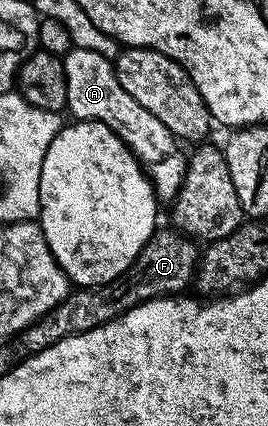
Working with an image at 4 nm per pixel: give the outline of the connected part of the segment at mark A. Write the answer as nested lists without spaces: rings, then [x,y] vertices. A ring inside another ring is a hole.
[[[71,46],[67,55],[61,56],[64,65],[64,77],[68,85],[66,111],[75,120],[93,121],[108,125],[116,137],[131,152],[134,159],[145,172],[149,183],[153,187],[155,196],[162,201],[173,201],[178,196],[180,185],[184,181],[187,156],[182,155],[179,140],[166,126],[160,117],[148,113],[140,101],[136,101],[128,93],[124,93],[124,85],[114,72],[114,64],[107,56],[90,49]]]

